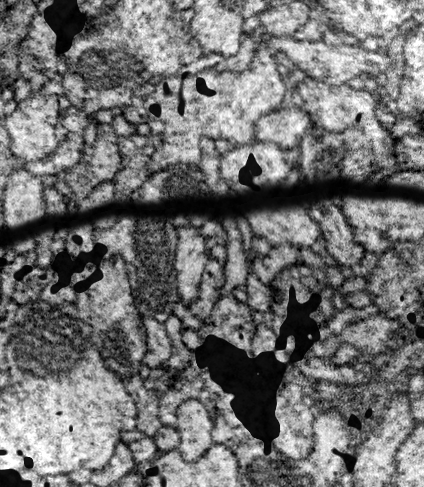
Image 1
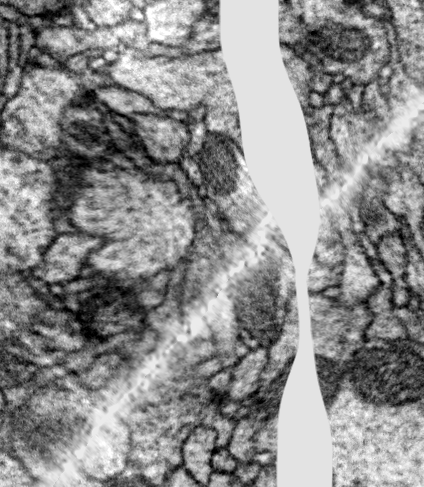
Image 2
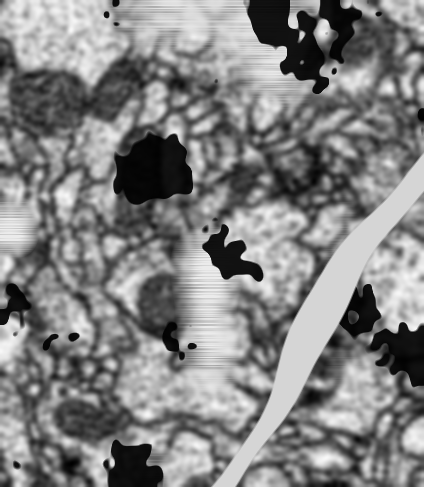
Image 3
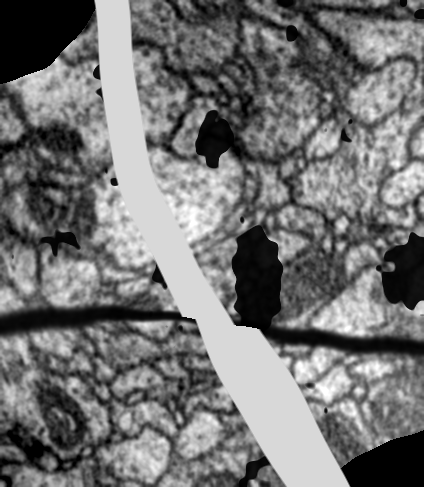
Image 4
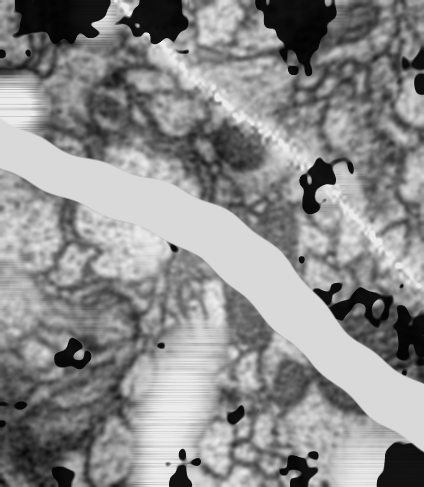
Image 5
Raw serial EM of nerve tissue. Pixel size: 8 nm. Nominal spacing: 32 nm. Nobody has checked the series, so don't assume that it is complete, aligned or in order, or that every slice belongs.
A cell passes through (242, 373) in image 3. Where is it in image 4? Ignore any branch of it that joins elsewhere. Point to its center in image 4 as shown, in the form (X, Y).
(21, 264)

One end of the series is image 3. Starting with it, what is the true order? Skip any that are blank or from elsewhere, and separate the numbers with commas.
3, 2, 5, 1, 4

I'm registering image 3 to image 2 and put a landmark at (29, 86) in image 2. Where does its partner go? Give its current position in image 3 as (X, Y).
(368, 419)

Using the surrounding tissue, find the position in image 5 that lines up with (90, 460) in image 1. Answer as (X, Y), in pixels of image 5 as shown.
(317, 480)

